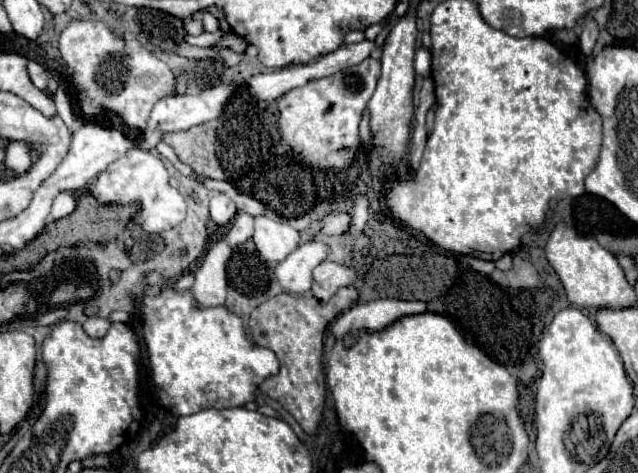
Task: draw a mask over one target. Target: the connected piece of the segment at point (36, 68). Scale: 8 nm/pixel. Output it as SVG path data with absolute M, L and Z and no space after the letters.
M29 61L29 63L27 63L27 71L29 71L29 77L31 77L33 85L35 85L37 89L45 91L45 89L47 89L47 71L45 71L39 63L35 63L35 61Z

